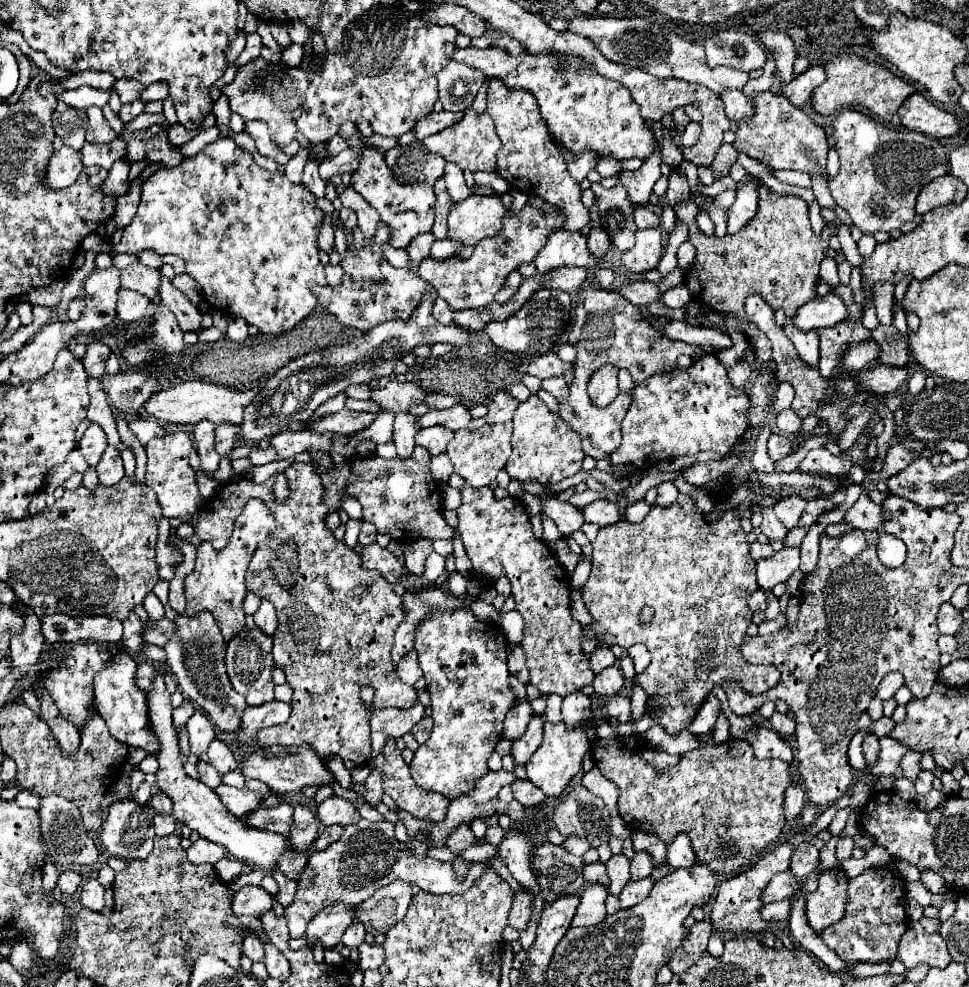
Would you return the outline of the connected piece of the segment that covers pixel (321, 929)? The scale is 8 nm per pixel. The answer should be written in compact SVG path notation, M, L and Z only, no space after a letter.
M334 904L326 910L322 910L320 914L316 914L310 920L310 926L306 928L306 940L308 946L314 948L316 944L322 944L324 950L334 948L344 930L354 922L354 908L352 906L344 906L344 904Z

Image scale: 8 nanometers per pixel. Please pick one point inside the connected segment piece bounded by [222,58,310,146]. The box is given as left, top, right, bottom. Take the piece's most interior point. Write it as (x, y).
(269, 94)

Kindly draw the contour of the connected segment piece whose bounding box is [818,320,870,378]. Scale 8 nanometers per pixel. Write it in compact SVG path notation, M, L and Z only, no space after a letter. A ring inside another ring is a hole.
M838 322L836 326L823 327L818 329L820 336L820 358L818 370L824 378L832 378L838 370L838 354L842 354L842 350L846 346L850 346L850 342L862 342L870 338L870 330L866 330L862 326L862 322Z

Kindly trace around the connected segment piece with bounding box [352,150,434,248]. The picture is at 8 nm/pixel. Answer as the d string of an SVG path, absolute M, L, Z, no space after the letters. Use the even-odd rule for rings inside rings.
M366 150L362 156L360 168L352 174L352 188L370 202L378 214L382 216L384 224L390 226L390 246L406 248L418 234L430 232L434 224L434 190L430 184L412 184L404 186L398 184L384 162L384 156L378 150Z

